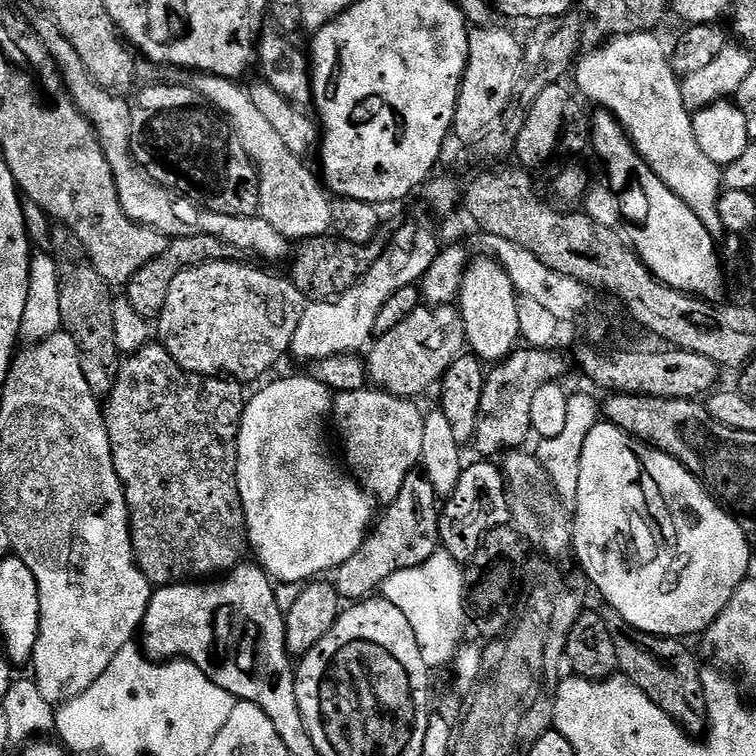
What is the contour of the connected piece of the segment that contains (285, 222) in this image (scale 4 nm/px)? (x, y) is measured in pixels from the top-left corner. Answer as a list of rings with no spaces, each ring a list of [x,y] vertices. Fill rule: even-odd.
[[[196,74],[191,77],[190,86],[198,95],[208,101],[227,120],[232,131],[242,142],[242,150],[256,167],[258,174],[258,214],[278,234],[290,242],[312,240],[315,236],[328,236],[333,227],[332,203],[321,177],[307,168],[301,157],[291,152],[282,142],[281,136],[271,123],[254,106],[249,89],[243,83],[227,80],[221,76]],[[329,227],[329,230],[328,230]]]

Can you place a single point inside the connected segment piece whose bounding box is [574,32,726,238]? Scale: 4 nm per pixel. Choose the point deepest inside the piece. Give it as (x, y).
(631, 77)

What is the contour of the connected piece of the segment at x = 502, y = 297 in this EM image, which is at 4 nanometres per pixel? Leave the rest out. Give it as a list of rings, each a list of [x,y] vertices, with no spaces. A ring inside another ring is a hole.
[[[473,259],[460,279],[458,311],[464,320],[464,338],[467,347],[481,361],[507,360],[521,343],[518,326],[518,293],[502,265],[495,259]]]

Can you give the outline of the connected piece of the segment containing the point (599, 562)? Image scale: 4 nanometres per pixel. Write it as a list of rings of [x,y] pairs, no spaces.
[[[607,422],[596,423],[586,436],[585,445],[582,446],[581,469],[578,475],[578,494],[574,503],[574,515],[572,521],[572,552],[576,560],[580,563],[582,571],[588,575],[587,583],[600,591],[603,603],[607,607],[618,610],[630,626],[634,626],[639,632],[645,632],[651,636],[667,636],[669,638],[689,638],[688,636],[699,637],[707,632],[708,628],[726,610],[730,598],[738,590],[742,581],[749,579],[748,567],[752,564],[752,548],[748,535],[738,526],[738,522],[719,504],[713,500],[708,489],[691,476],[674,458],[662,454],[656,448],[649,448],[646,444],[641,444],[639,440],[628,436],[622,429],[614,427]]]

